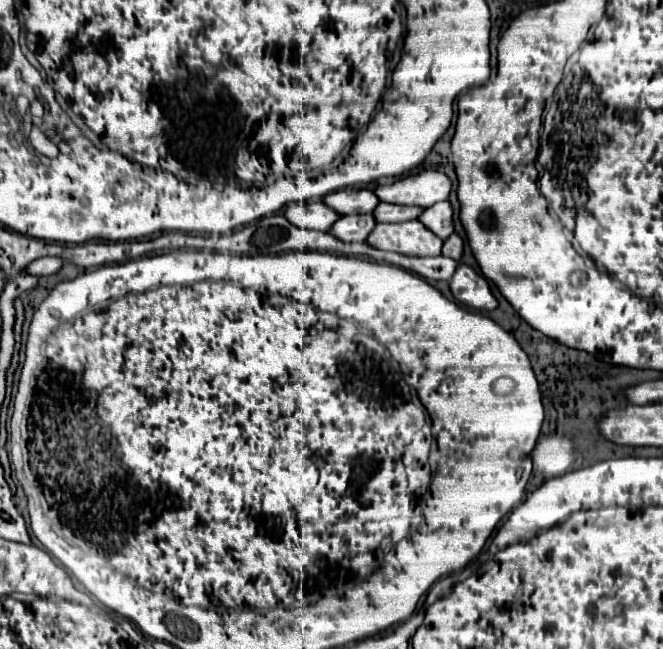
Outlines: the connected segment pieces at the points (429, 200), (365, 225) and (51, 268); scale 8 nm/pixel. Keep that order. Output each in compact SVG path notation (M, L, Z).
M428 169L418 175L408 175L392 185L376 187L374 195L384 203L418 205L426 209L438 201L446 201L450 189L452 189L452 181L444 173Z
M350 215L350 217L340 217L330 227L328 233L346 243L362 243L374 227L376 221L372 215Z
M40 257L40 259L32 261L24 271L26 271L28 275L42 277L42 275L52 275L52 273L56 273L60 267L62 267L62 259L58 259L58 257Z

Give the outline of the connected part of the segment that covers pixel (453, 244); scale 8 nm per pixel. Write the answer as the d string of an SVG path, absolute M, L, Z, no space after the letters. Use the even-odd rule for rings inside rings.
M454 233L454 235L450 235L450 237L444 241L442 255L446 255L446 257L450 257L450 259L460 261L460 257L462 257L462 247L464 247L462 239L460 239L460 237Z

